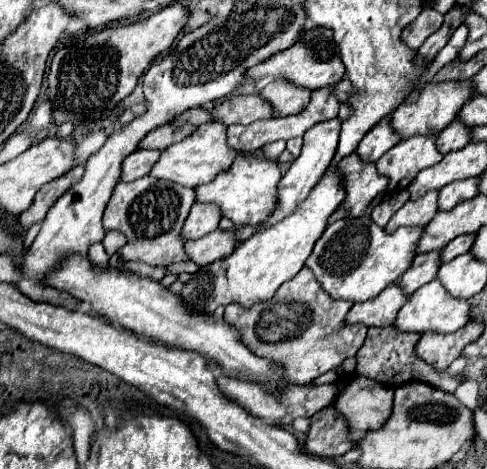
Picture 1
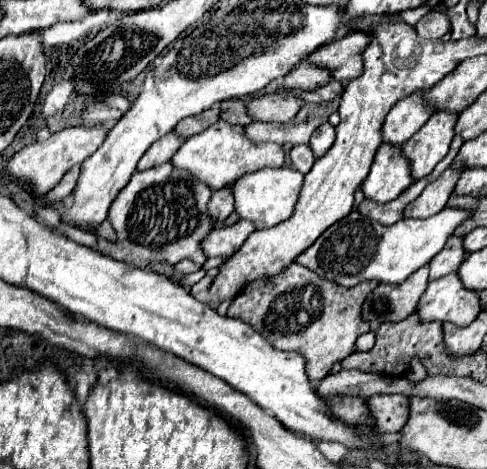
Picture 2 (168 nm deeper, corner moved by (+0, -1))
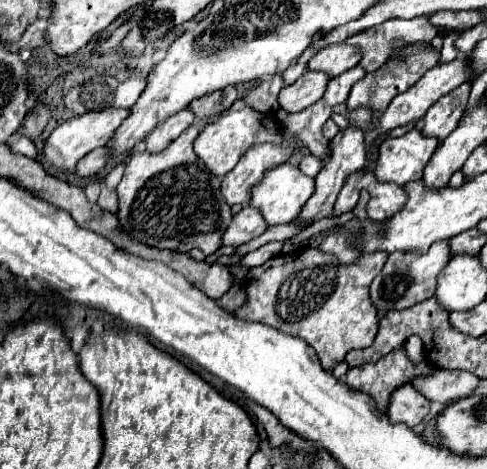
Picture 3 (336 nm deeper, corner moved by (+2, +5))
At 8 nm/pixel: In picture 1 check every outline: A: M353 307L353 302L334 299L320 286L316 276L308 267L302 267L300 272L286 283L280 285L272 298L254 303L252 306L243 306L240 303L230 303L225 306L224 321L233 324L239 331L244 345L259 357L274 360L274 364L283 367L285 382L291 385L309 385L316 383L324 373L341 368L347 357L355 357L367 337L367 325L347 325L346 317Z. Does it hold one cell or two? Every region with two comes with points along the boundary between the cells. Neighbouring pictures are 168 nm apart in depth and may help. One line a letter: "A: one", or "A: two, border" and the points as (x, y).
A: one

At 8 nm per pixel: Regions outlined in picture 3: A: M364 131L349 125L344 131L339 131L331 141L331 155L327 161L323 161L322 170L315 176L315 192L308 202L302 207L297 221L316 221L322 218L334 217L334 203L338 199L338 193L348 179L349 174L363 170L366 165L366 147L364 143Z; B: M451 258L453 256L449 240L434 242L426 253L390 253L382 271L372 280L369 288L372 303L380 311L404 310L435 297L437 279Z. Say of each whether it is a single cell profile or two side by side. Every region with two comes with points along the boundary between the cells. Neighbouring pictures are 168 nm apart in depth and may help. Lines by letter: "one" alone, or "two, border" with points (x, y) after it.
A: one
B: one

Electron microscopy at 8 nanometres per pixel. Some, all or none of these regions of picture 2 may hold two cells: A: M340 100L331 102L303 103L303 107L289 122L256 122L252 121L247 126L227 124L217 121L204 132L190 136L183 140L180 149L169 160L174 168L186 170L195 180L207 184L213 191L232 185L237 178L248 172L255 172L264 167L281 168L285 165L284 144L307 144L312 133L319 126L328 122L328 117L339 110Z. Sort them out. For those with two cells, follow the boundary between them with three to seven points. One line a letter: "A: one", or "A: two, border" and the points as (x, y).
A: two, border (243, 126), (242, 131), (255, 143), (272, 141), (282, 145)

